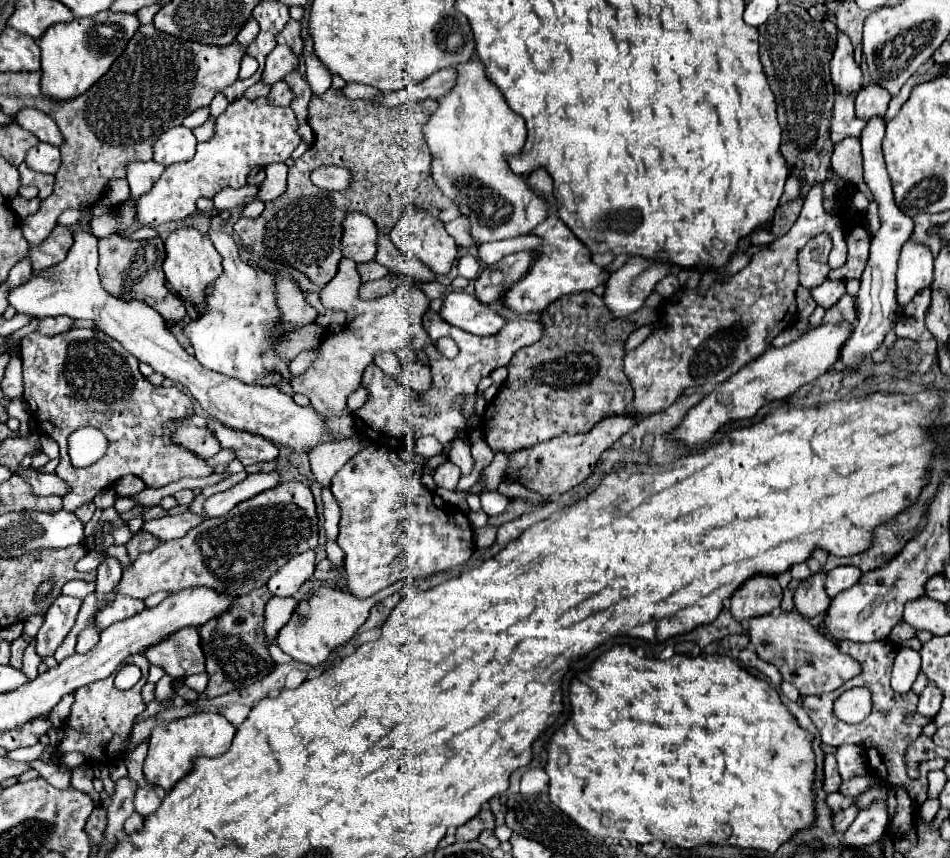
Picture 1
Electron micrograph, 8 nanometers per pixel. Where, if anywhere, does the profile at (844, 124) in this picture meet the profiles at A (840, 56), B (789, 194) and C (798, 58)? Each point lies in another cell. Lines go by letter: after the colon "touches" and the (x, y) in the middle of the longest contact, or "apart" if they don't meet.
A: touches (844, 94)
B: apart
C: touches (830, 120)

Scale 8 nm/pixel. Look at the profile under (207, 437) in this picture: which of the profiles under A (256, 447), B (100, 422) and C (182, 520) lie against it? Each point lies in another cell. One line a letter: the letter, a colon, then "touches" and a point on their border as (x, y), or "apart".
A: touches (214, 436)
B: touches (186, 448)
C: apart

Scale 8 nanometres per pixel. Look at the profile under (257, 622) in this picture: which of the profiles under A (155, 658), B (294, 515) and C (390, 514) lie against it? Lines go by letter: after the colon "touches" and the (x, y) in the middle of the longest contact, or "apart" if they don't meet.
A: touches (201, 648)
B: touches (250, 591)
C: apart

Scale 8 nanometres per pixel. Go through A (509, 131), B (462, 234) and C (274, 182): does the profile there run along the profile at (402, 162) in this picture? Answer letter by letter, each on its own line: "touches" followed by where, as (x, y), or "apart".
A: touches (432, 161)
B: touches (453, 218)
C: touches (285, 188)

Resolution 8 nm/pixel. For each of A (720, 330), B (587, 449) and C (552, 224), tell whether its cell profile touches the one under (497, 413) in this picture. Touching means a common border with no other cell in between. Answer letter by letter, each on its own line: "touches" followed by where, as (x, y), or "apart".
A: touches (629, 382)
B: touches (568, 432)
C: touches (566, 295)

